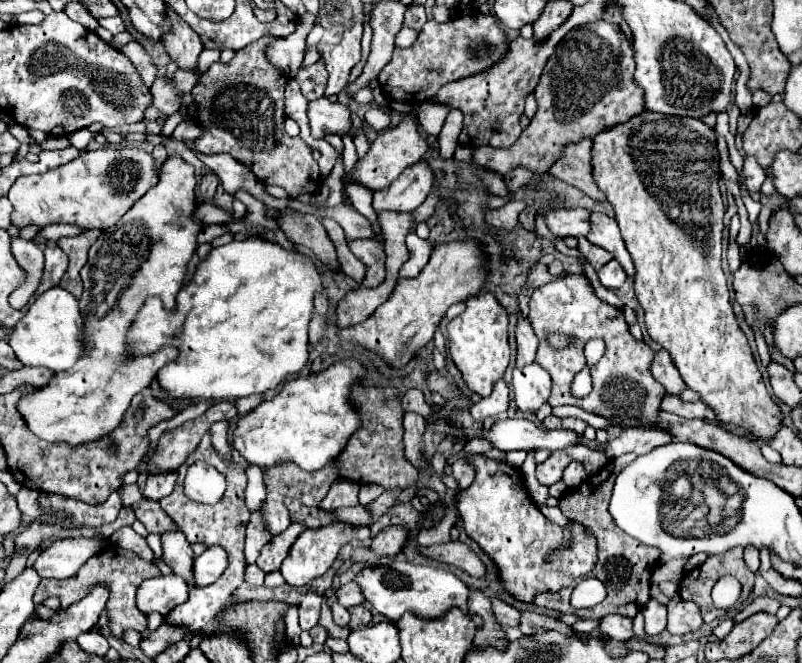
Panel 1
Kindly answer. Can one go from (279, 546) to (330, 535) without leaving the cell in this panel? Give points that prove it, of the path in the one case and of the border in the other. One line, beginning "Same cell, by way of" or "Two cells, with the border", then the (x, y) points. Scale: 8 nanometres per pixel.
Two cells, with the border (279, 571), (281, 564), (288, 556), (293, 542), (306, 529)

